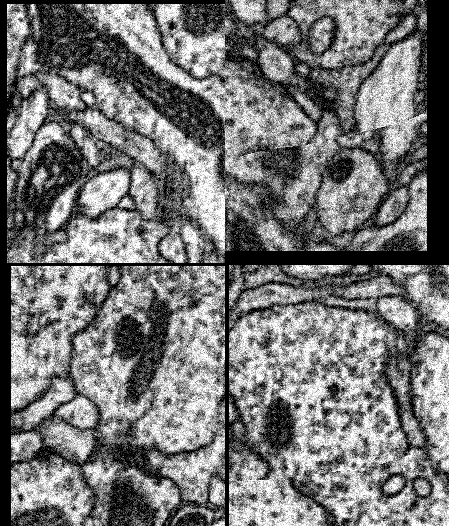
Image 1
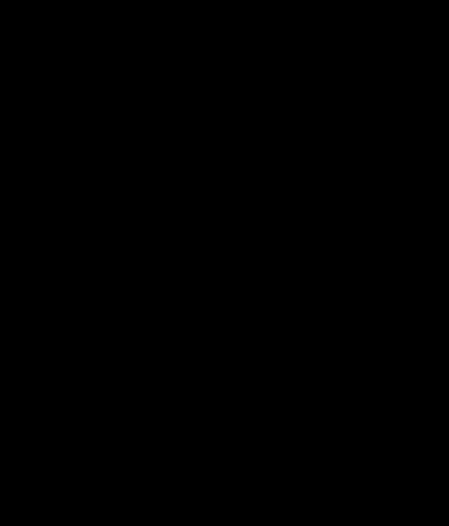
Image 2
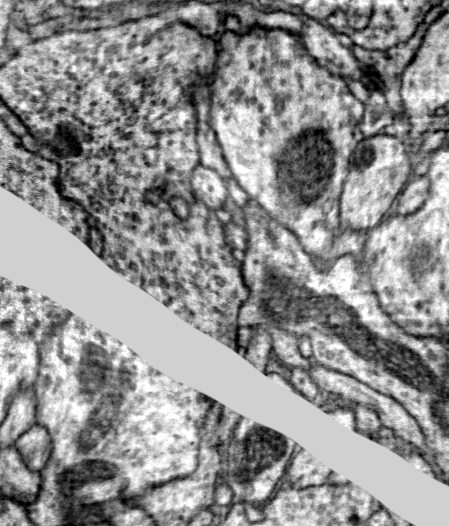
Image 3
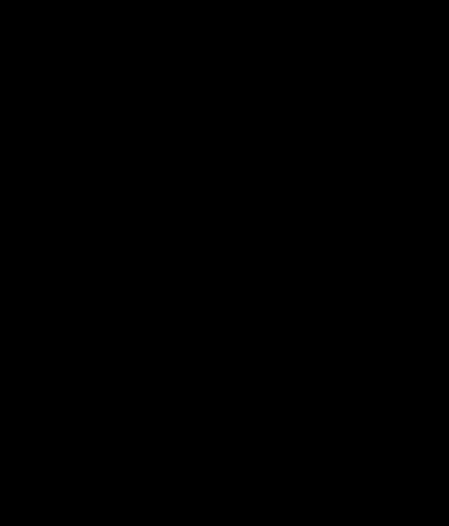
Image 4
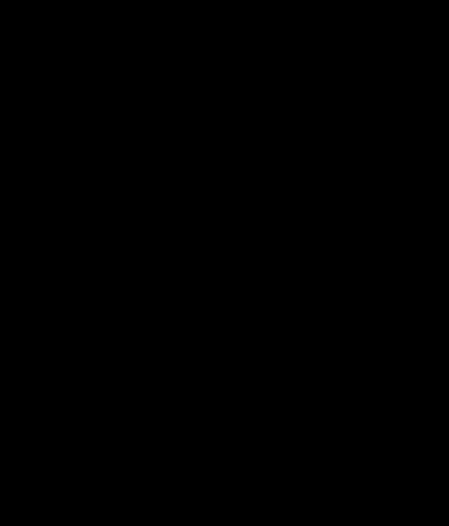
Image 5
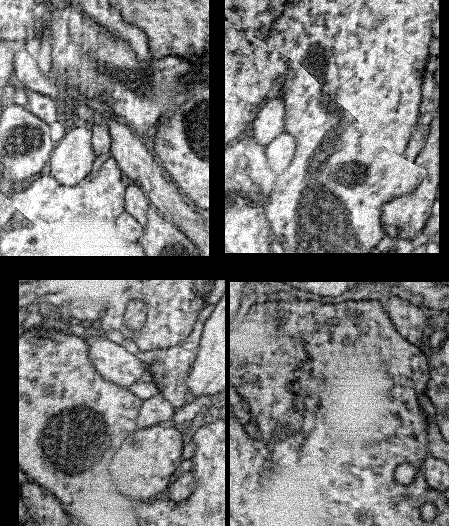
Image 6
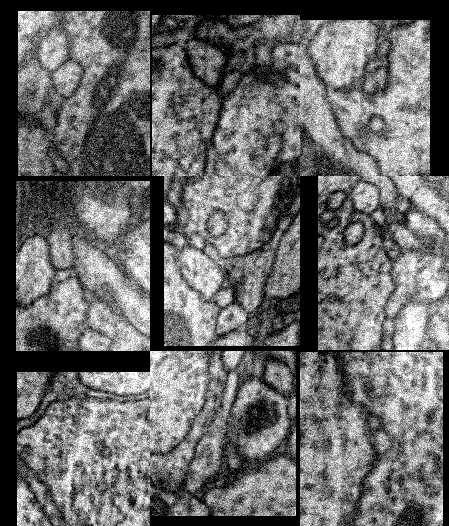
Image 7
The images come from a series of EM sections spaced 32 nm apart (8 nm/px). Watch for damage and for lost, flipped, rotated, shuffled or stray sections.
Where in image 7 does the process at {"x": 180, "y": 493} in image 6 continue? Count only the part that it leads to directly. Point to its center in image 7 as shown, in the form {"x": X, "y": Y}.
{"x": 374, "y": 83}

